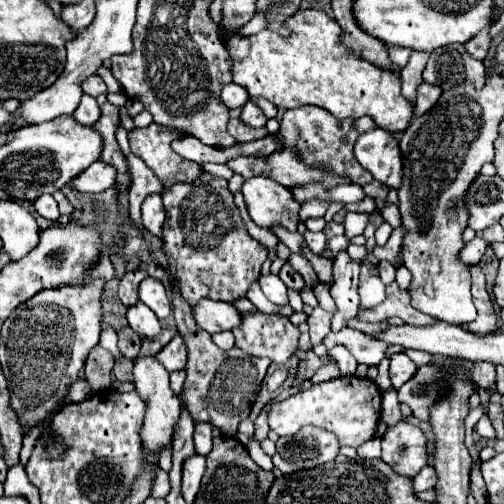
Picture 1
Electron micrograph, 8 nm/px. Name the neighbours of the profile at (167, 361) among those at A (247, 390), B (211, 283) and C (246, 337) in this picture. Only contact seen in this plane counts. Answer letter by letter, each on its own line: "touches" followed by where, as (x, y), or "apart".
A: touches (185, 349)
B: apart
C: apart

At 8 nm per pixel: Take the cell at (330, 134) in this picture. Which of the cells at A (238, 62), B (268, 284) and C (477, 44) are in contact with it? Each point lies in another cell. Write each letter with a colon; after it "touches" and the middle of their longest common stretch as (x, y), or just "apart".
A: touches (333, 114)
B: apart
C: apart

